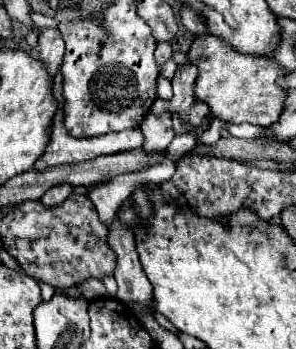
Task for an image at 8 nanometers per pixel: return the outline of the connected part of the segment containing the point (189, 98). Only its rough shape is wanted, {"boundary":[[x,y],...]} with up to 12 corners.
{"boundary":[[187,63],[171,81],[173,99],[157,99],[153,113],[179,113],[199,127],[209,107],[195,97],[197,67]]}

